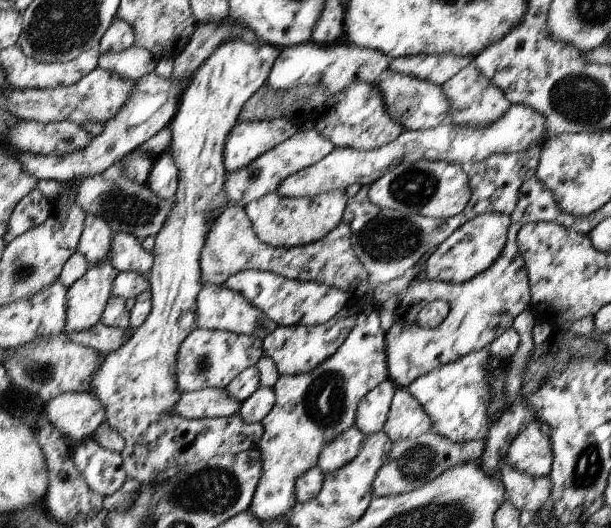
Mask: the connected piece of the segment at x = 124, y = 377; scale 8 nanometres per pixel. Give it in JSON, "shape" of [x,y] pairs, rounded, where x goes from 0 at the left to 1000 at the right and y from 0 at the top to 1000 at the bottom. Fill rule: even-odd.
{"shape":[[[422,74],[404,80],[403,76],[376,76],[362,83],[354,91],[347,102],[321,131],[313,142],[313,150],[308,163],[301,169],[301,178],[295,184],[295,193],[290,205],[290,214],[283,220],[278,231],[278,242],[282,248],[282,261],[275,278],[275,288],[283,295],[285,307],[290,311],[295,324],[295,337],[291,343],[291,358],[283,373],[283,400],[273,415],[273,422],[265,430],[264,438],[255,445],[255,456],[252,470],[249,472],[252,483],[250,513],[242,521],[245,532],[245,563],[249,566],[249,587],[237,602],[237,608],[218,627],[218,634],[211,640],[211,646],[200,653],[191,665],[182,667],[170,676],[167,693],[160,695],[160,701],[154,706],[154,716],[149,723],[151,737],[146,741],[154,744],[164,758],[170,771],[175,775],[173,799],[195,818],[201,831],[201,843],[196,852],[200,869],[205,875],[206,900],[214,909],[224,909],[231,913],[247,913],[254,909],[262,898],[277,900],[291,884],[322,877],[324,871],[340,871],[349,864],[367,864],[368,860],[386,860],[401,852],[417,852],[422,847],[424,833],[430,820],[430,803],[427,799],[401,801],[394,790],[393,780],[386,784],[363,790],[363,792],[319,792],[306,794],[296,790],[285,780],[285,771],[291,767],[291,759],[298,754],[298,744],[291,735],[291,665],[300,648],[304,646],[311,631],[324,621],[324,555],[331,549],[334,538],[331,536],[331,511],[329,511],[329,483],[331,473],[336,470],[337,453],[342,449],[345,428],[349,420],[365,403],[365,398],[375,388],[373,369],[370,364],[370,339],[373,326],[368,314],[368,278],[372,261],[376,259],[378,246],[383,244],[386,233],[391,229],[393,216],[404,191],[414,184],[416,176],[435,157],[440,136],[452,119],[452,112],[457,108],[458,91],[444,83],[430,83]]]}

